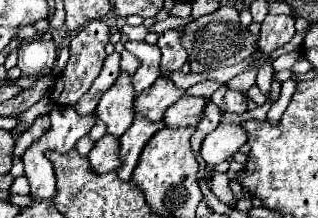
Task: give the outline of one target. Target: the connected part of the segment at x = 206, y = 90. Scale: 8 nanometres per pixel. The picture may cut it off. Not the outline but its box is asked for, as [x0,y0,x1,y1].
[185,81,221,97]

